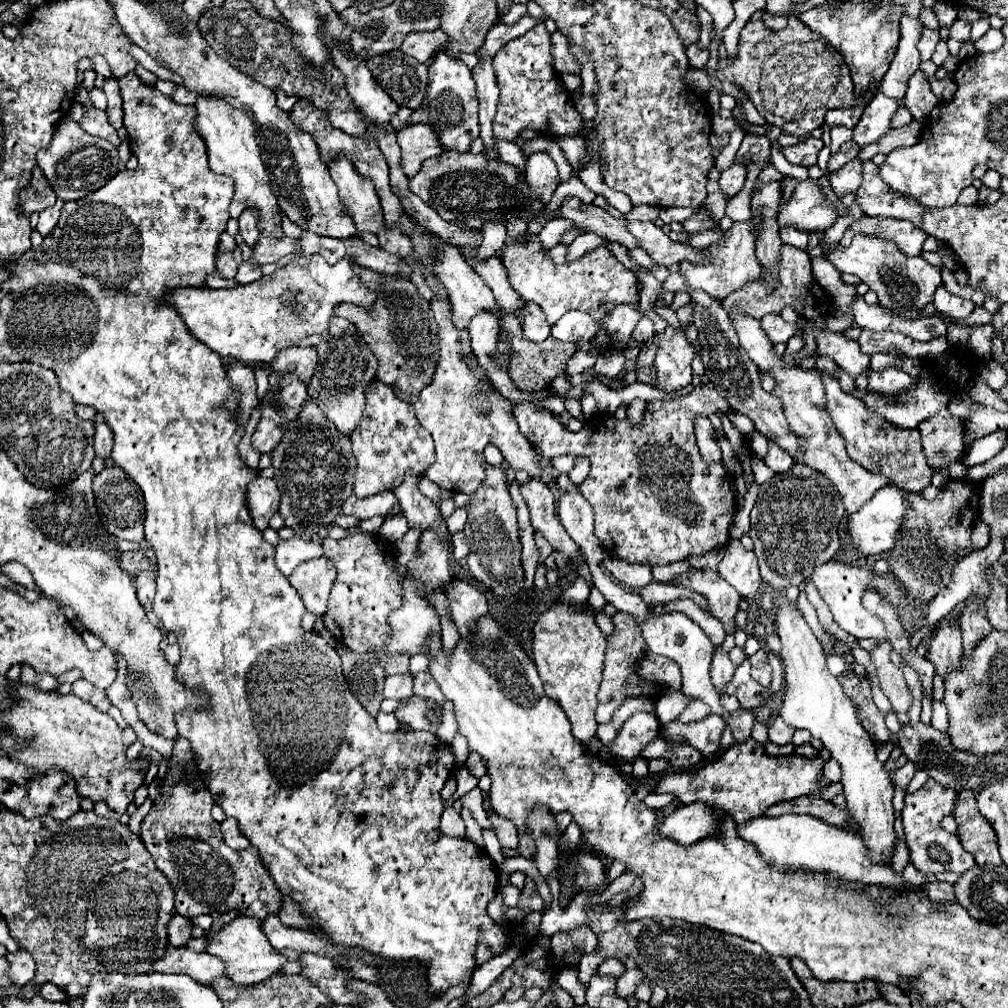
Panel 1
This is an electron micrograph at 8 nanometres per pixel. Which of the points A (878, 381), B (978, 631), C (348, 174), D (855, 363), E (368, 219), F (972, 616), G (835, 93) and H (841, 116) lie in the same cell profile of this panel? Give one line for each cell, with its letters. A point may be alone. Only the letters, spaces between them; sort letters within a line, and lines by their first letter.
A
B F
C E
D
G
H

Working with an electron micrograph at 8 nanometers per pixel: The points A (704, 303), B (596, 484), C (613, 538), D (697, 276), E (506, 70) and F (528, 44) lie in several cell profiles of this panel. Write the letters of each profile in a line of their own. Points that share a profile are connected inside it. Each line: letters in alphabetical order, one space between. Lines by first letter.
A
B C
D
E F

